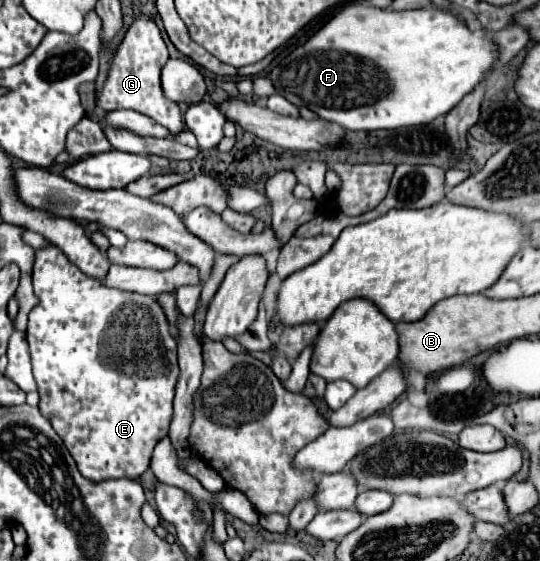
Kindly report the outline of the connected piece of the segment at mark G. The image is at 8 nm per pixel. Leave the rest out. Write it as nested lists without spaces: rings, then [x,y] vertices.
[[[137,18],[125,32],[115,56],[111,58],[107,80],[101,88],[101,92],[97,94],[97,108],[105,110],[105,112],[119,110],[119,108],[135,110],[139,114],[153,118],[161,126],[165,126],[169,130],[171,138],[175,138],[179,132],[183,132],[185,122],[183,122],[183,114],[181,114],[179,106],[175,102],[169,102],[161,94],[159,74],[167,60],[169,60],[169,52],[167,52],[167,46],[161,38],[157,24],[151,18]]]

